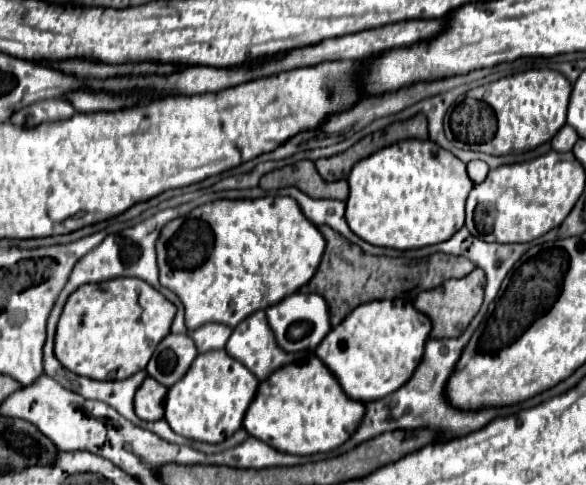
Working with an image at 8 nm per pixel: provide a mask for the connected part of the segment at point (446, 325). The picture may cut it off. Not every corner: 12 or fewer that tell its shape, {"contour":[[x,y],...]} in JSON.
{"contour":[[484,273],[418,293],[430,339],[458,337],[482,305]]}

